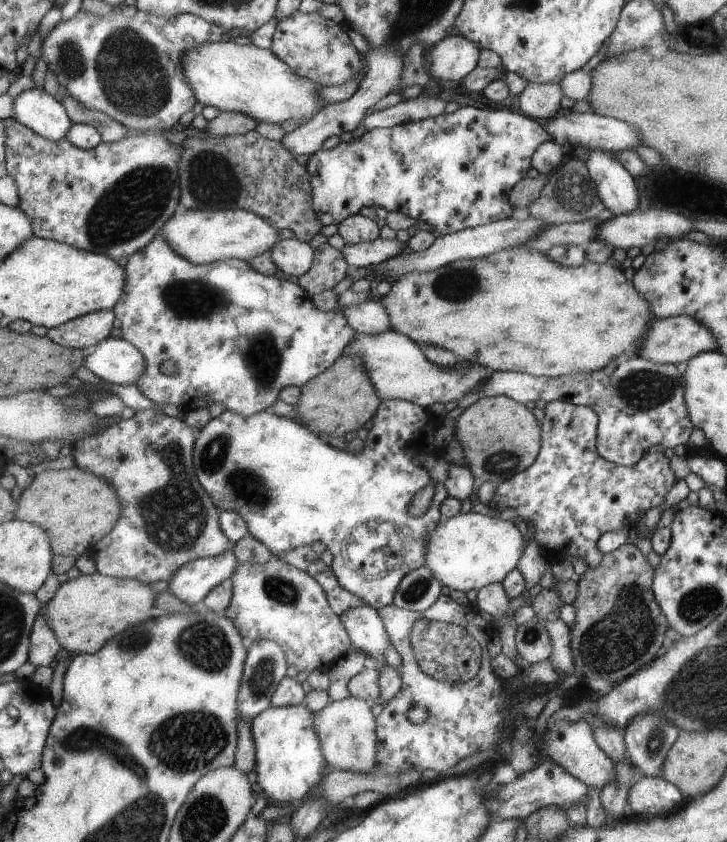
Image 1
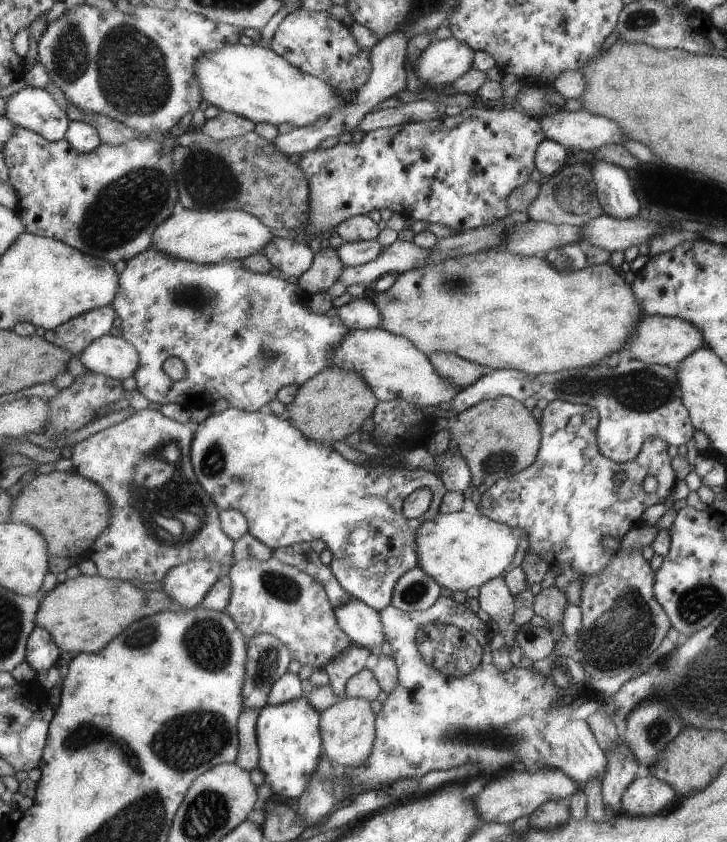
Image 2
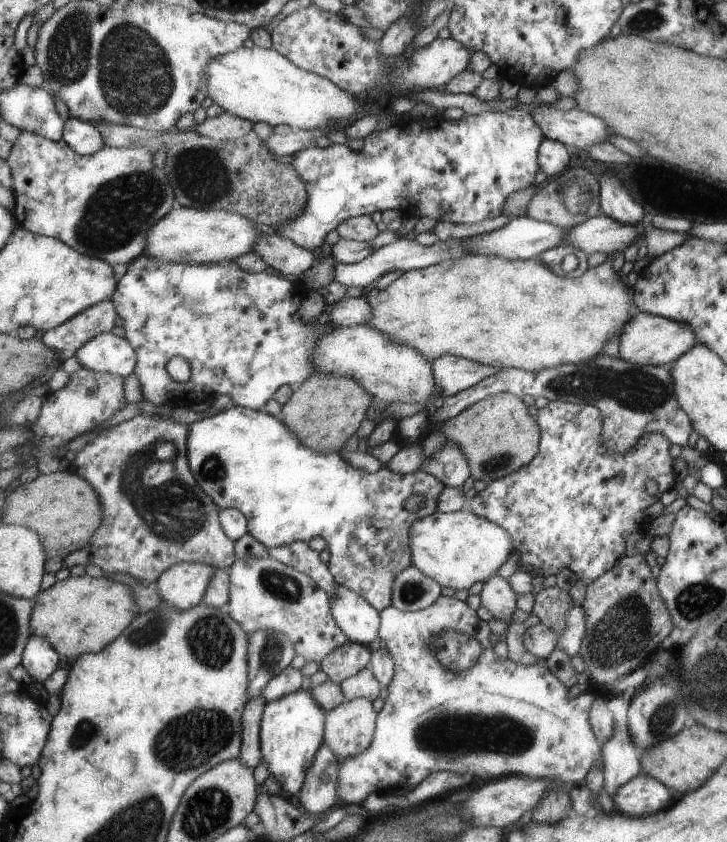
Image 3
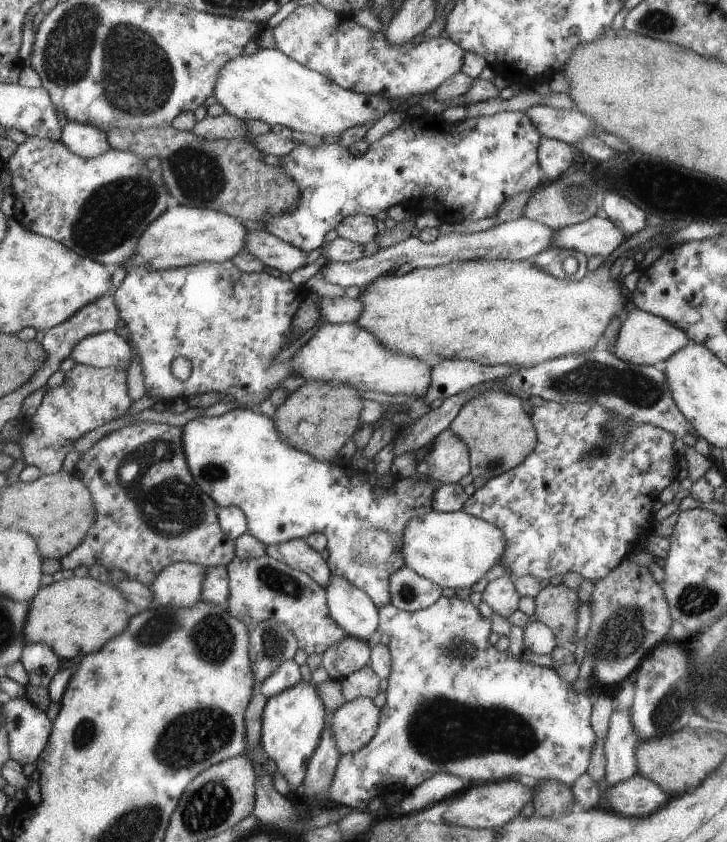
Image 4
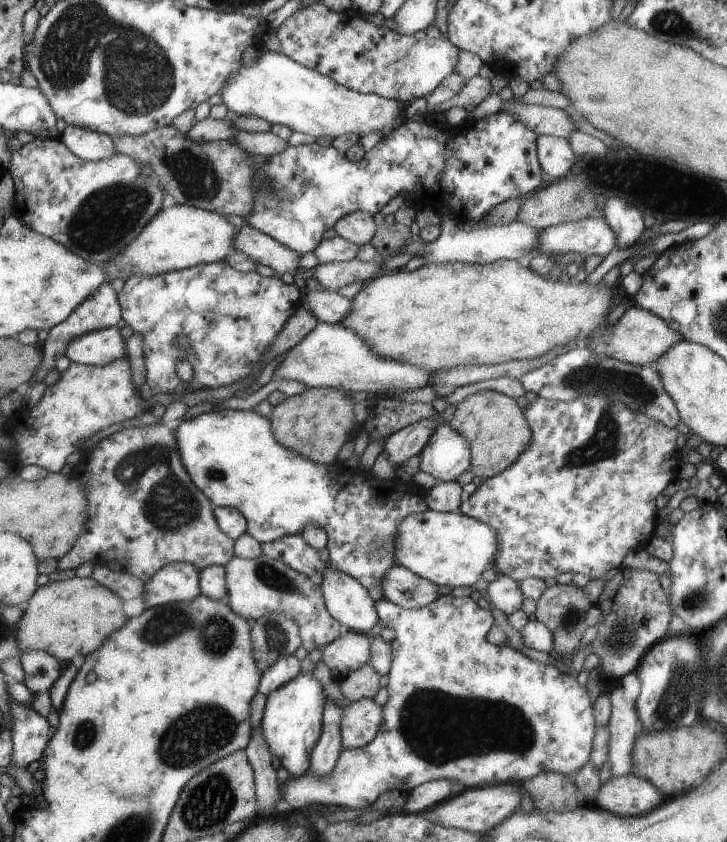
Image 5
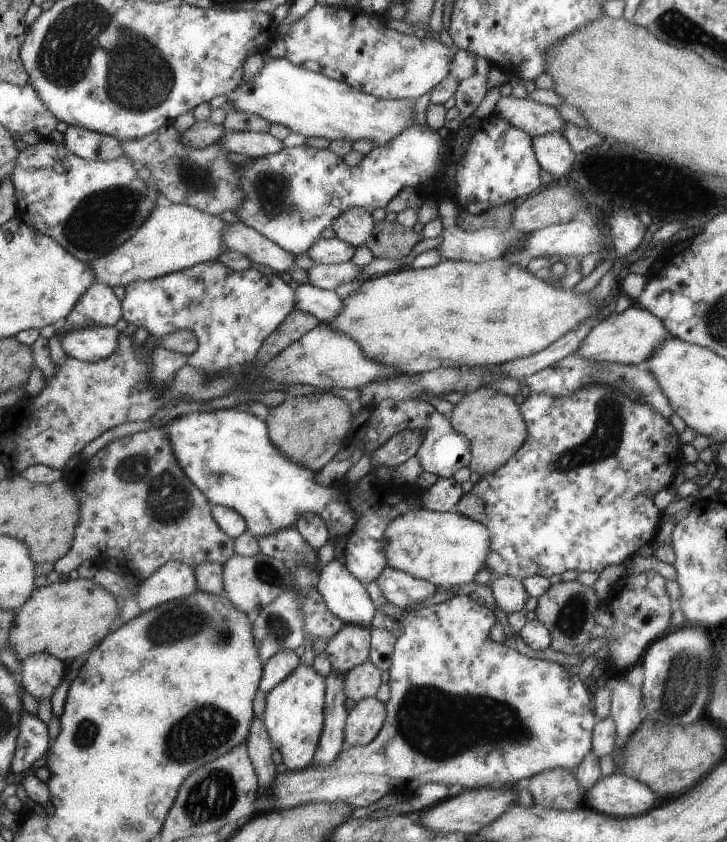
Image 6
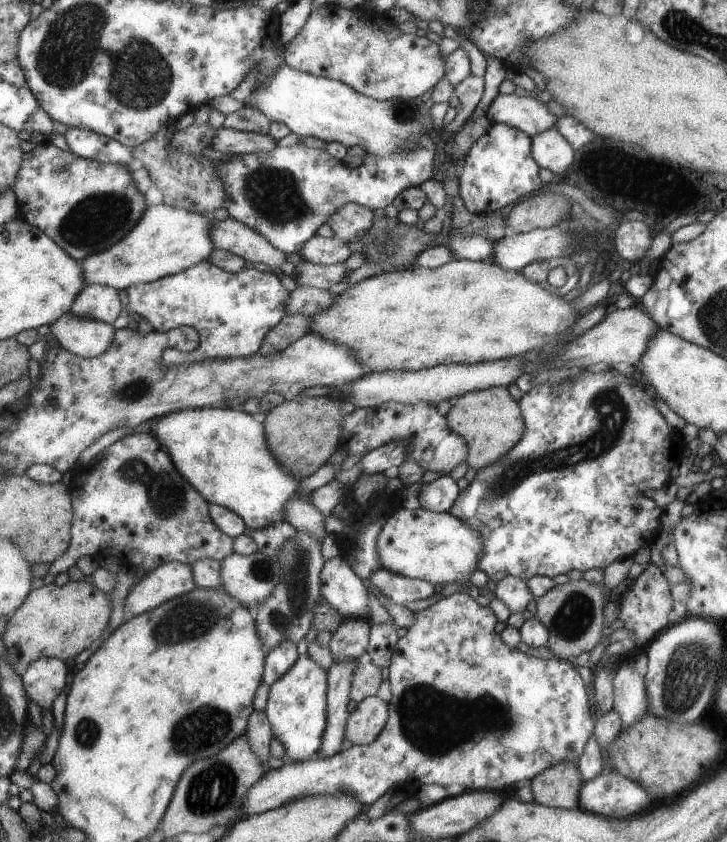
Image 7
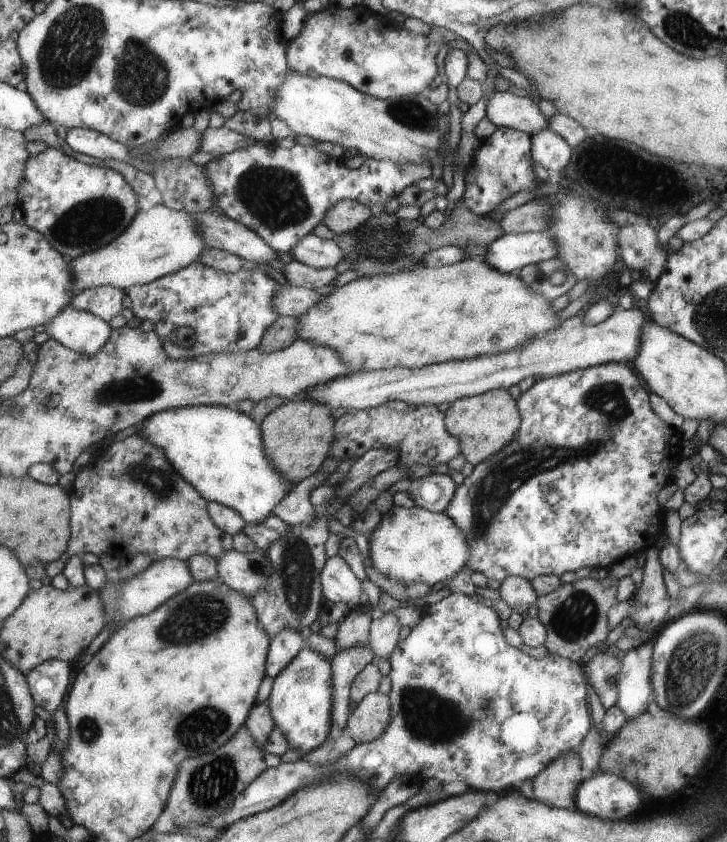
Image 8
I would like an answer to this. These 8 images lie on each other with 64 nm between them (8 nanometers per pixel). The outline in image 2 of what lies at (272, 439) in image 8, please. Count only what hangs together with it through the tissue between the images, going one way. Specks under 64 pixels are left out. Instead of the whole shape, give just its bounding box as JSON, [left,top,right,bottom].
[278,366,378,448]

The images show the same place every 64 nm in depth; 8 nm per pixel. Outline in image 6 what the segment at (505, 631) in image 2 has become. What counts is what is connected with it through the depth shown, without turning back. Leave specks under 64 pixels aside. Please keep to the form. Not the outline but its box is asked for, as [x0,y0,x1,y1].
[489,575,528,614]

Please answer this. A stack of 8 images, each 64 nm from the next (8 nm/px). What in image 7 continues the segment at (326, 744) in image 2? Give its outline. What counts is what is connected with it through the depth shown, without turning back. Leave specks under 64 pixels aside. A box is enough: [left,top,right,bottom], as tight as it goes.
[344,695,388,745]

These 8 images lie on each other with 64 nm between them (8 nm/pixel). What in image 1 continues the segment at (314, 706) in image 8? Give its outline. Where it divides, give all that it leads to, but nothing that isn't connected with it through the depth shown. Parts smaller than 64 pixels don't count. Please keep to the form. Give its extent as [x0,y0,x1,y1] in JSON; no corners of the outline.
[250,702,325,802]

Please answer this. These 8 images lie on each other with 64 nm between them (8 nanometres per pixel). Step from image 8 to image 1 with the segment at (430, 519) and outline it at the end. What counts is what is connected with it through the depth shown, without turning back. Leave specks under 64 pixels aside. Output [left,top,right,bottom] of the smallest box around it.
[424,509,523,590]

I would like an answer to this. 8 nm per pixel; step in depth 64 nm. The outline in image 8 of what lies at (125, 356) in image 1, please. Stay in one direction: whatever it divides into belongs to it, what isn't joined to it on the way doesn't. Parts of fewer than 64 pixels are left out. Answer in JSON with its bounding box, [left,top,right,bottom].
[44,303,112,355]

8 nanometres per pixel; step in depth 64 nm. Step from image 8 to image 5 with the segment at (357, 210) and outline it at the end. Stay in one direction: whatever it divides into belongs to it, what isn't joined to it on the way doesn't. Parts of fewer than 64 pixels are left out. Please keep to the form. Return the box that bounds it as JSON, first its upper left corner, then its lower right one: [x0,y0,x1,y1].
[332,211,376,247]

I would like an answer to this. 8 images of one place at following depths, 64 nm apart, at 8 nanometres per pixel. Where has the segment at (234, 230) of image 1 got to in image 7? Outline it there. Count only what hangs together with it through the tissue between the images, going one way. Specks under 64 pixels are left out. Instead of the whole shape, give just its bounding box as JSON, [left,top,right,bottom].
[82,204,216,290]

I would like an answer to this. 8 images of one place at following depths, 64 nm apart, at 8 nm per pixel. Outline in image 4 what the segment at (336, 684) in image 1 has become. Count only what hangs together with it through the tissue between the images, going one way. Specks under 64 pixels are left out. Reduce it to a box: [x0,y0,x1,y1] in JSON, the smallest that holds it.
[320,634,370,682]

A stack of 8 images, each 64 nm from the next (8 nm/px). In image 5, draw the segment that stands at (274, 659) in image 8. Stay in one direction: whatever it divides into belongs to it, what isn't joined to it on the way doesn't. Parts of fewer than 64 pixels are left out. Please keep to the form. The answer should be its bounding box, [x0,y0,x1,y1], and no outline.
[258,654,300,696]

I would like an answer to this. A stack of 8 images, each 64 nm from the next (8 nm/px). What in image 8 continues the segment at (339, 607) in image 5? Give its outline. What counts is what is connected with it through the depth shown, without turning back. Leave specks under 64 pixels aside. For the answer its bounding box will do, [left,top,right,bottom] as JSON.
[320,555,365,612]

